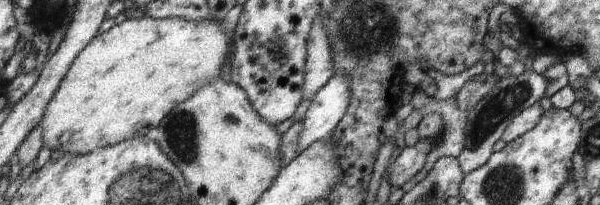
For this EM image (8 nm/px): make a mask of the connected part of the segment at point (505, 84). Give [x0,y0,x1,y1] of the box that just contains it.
[457,69,547,174]

